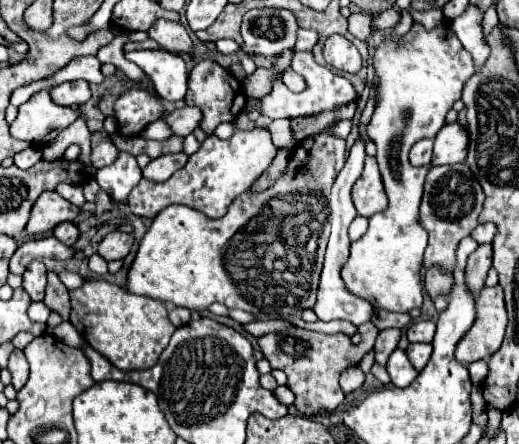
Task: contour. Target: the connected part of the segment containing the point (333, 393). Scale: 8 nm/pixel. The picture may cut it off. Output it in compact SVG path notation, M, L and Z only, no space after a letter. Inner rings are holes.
M366 322L360 326L360 336L362 342L354 346L346 334L320 334L320 332L308 332L300 328L284 328L282 332L272 332L264 334L258 338L258 346L264 352L266 360L270 362L272 368L278 368L286 372L288 376L288 388L296 396L296 410L304 416L316 416L322 410L334 412L342 400L344 392L338 384L338 376L342 370L348 366L356 366L360 358L374 348L374 338L378 334L378 328L372 322Z

